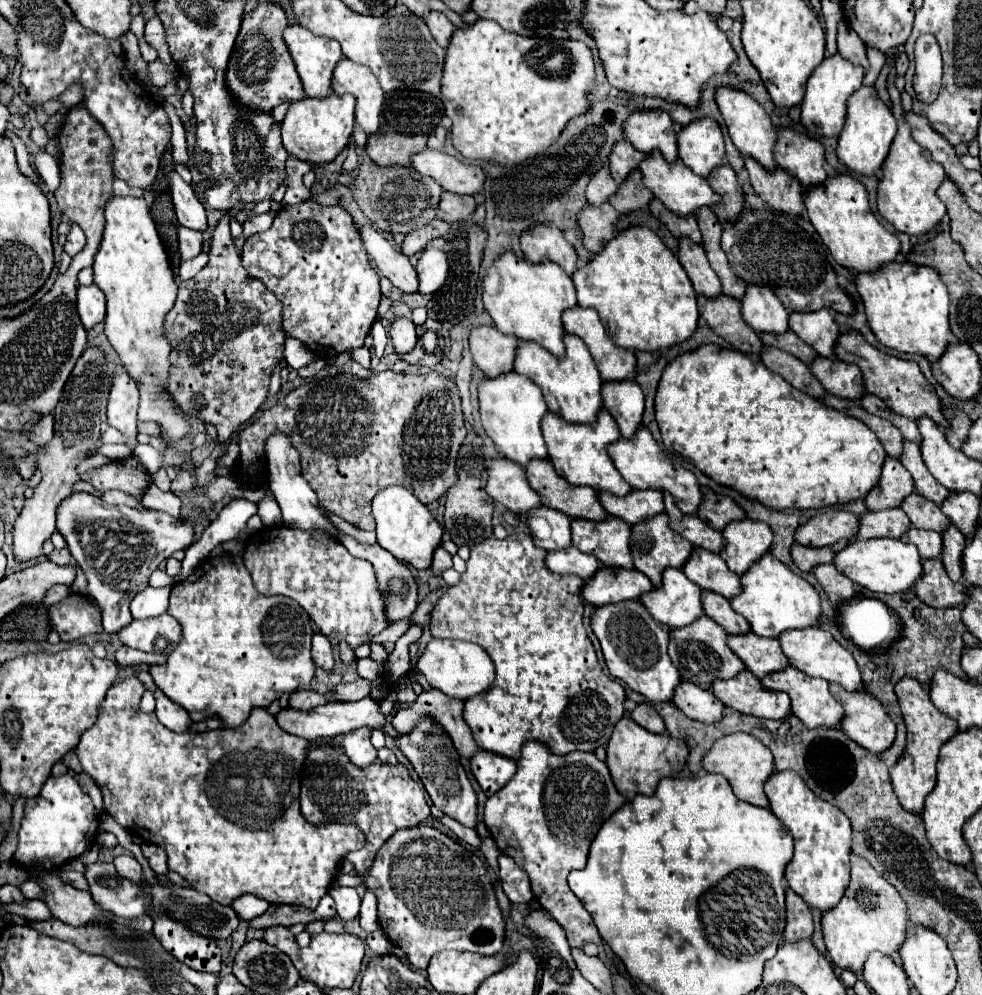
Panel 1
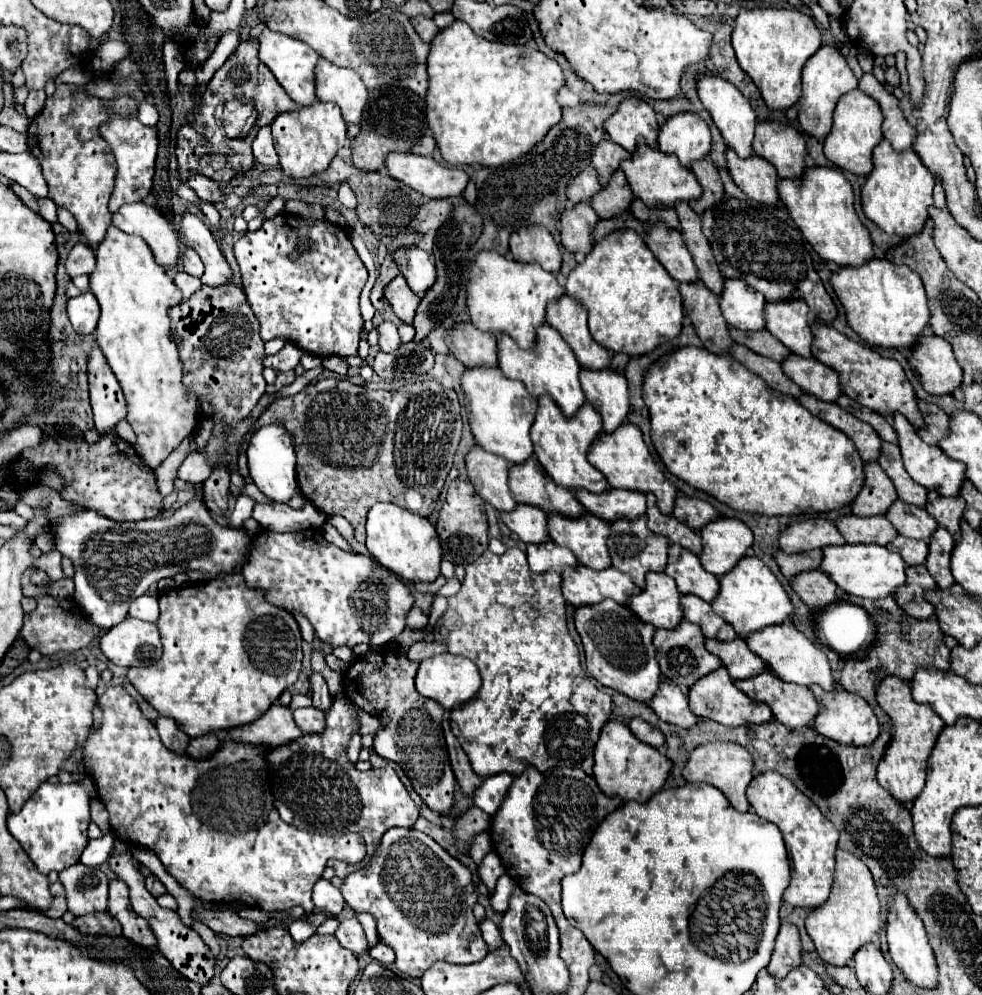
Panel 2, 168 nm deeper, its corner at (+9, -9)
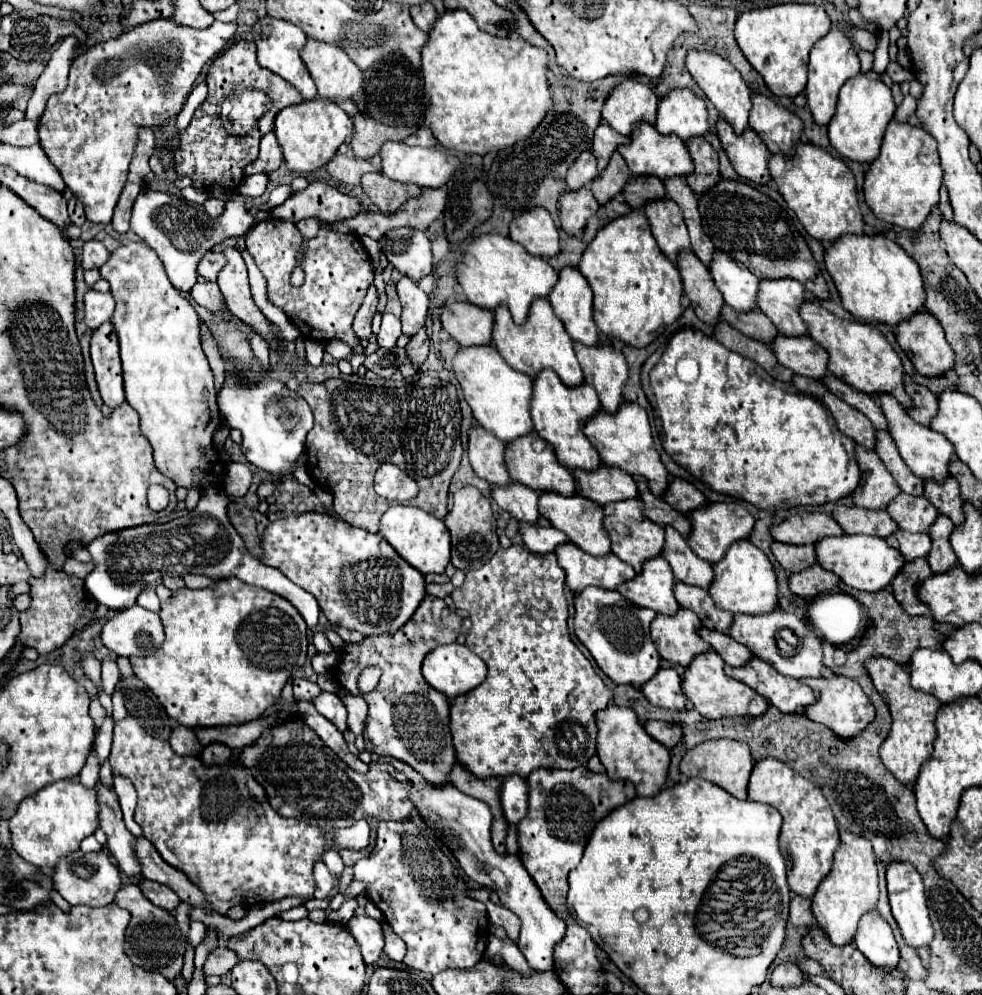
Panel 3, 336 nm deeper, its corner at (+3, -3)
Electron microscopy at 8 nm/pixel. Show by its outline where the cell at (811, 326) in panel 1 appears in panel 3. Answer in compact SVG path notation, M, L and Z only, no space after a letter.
M763 279L759 285L759 309L775 323L777 331L787 337L807 335L807 323L799 315L799 307L805 301L805 289L795 279Z

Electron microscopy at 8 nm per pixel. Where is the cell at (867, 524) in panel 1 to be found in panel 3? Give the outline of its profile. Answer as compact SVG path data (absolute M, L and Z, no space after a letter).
M839 505L831 515L835 521L839 521L845 533L865 533L885 539L895 529L899 529L887 511L869 511L869 509Z

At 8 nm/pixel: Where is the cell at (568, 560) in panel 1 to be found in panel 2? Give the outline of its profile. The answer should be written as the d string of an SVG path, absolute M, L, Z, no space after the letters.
M551 539L541 545L527 545L527 561L535 573L547 573L549 569L559 573L563 567L577 565L575 555L567 547L561 547Z

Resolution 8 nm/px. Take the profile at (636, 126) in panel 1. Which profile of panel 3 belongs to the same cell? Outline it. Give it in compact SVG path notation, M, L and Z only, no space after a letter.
M627 79L623 81L603 105L603 119L621 135L631 135L637 123L655 123L659 97L651 87Z

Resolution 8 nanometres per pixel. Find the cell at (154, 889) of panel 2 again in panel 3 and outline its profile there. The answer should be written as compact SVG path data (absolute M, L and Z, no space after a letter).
M145 879L141 883L141 891L143 891L143 895L147 899L151 899L155 905L159 905L159 907L163 907L167 911L173 911L179 905L179 897L169 887L165 887L161 883L155 883L155 881Z

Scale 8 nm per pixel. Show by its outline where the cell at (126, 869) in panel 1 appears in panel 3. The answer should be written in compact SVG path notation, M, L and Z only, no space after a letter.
M127 883L123 885L117 895L115 903L131 913L131 923L125 931L125 951L131 957L131 961L147 971L161 973L165 979L173 979L181 973L183 967L183 953L185 953L185 941L183 935L173 919L173 915L157 905L153 905L139 889L139 885Z

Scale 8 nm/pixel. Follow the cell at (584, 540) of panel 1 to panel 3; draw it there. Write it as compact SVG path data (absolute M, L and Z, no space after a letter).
M541 493L539 499L539 513L559 531L563 531L571 543L575 543L579 549L583 549L589 555L595 557L603 557L611 553L611 545L609 545L609 535L603 527L603 517L605 511L601 505L593 503L587 497L563 497L563 495L555 495L555 493Z

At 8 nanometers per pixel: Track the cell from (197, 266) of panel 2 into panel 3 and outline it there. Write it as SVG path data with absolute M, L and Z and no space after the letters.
M207 251L207 255L203 255L203 259L199 261L199 275L207 281L215 281L217 273L221 271L221 267L225 265L225 257L219 251Z

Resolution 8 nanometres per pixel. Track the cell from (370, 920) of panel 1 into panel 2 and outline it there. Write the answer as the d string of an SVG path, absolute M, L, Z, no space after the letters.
M355 917L349 919L349 921L343 921L339 925L339 929L335 931L335 937L339 939L339 943L343 947L347 947L349 951L353 951L355 955L363 955L363 953L369 951L369 945L367 945L363 927L359 925L359 921Z

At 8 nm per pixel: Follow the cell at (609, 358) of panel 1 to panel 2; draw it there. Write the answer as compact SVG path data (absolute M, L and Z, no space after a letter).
M569 295L559 297L547 307L547 323L555 327L573 349L581 367L605 369L611 365L611 353L597 345L587 329L587 311Z

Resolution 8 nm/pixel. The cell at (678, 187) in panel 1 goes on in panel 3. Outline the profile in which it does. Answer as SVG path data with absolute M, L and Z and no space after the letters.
M641 123L633 127L631 143L619 147L619 153L625 157L633 175L653 175L665 181L671 177L687 177L693 173L693 161L691 161L687 145L677 135L661 135L649 123Z

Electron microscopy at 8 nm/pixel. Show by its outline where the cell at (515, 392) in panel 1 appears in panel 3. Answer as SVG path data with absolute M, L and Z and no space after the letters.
M495 345L467 347L453 359L453 371L463 387L465 401L469 403L477 423L489 433L497 435L503 443L511 443L533 431L531 421L531 393L533 379L521 371L513 371L499 355Z

